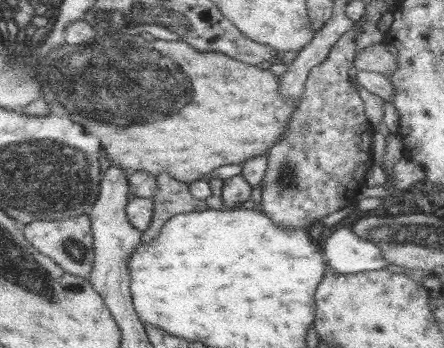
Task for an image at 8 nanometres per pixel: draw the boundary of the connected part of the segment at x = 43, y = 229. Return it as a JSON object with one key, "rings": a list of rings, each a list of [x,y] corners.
{"rings":[[[71,216],[63,220],[34,220],[21,225],[24,237],[39,252],[52,258],[65,272],[75,276],[88,278],[94,261],[94,236],[91,230],[90,216]]]}

